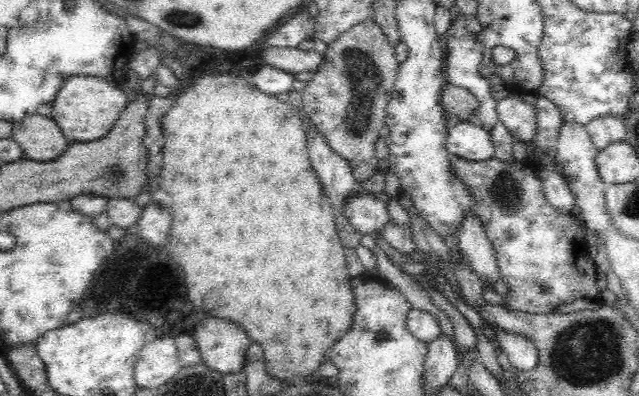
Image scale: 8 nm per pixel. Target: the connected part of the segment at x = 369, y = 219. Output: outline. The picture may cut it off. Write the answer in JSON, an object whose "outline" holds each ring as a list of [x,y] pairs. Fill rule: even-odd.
{"outline":[[[363,195],[357,199],[351,199],[345,219],[353,227],[353,231],[361,237],[371,237],[373,241],[383,237],[385,227],[391,223],[389,205],[383,201],[377,201],[375,195]]]}

